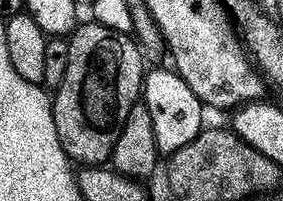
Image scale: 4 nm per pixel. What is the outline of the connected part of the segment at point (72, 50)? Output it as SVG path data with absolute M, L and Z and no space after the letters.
M92 20L84 22L82 21L67 38L67 70L51 98L53 119L59 144L63 144L63 152L70 160L82 167L105 166L113 157L115 140L119 140L119 132L127 120L127 112L138 105L142 97L147 66L141 63L142 47L130 35L120 34Z

